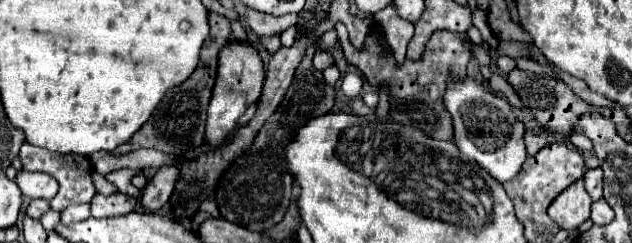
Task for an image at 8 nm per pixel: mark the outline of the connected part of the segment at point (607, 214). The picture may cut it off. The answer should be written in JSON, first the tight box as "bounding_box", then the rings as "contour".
{"bounding_box":[592,200,614,224],"contour":[[[598,200],[592,204],[592,222],[594,224],[608,224],[610,220],[614,220],[614,210],[608,206],[606,200]]]}

